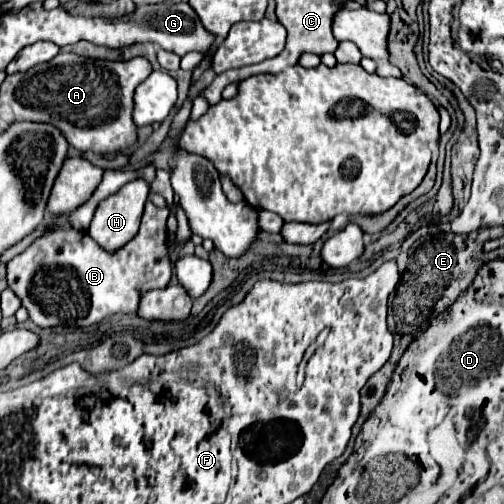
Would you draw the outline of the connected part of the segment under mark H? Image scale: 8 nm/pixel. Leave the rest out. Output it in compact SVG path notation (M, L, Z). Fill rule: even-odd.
M136 179L136 181L130 181L130 183L122 185L122 189L118 193L114 193L114 195L106 197L104 201L100 201L100 205L96 209L96 215L90 223L88 235L102 249L106 249L110 253L124 247L138 233L138 225L140 225L140 217L142 217L142 211L144 211L146 195L148 195L148 183L142 181L142 179Z

